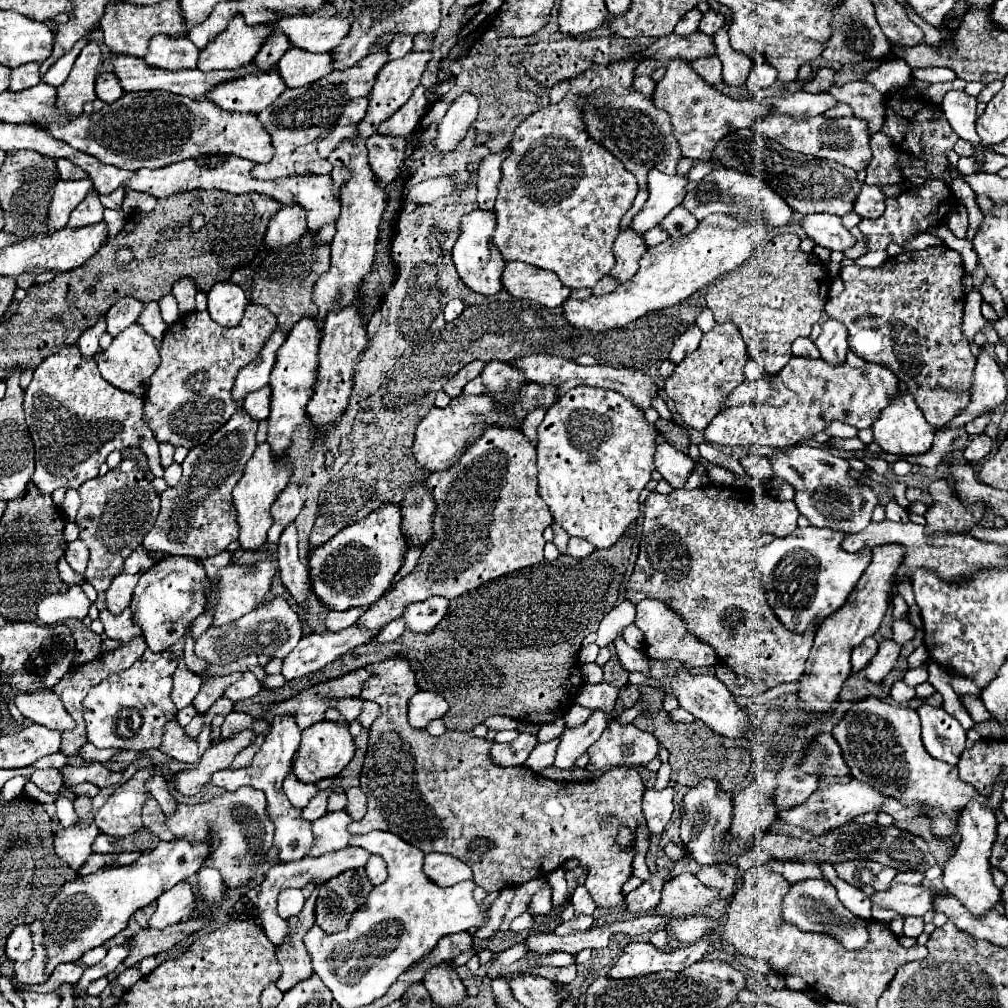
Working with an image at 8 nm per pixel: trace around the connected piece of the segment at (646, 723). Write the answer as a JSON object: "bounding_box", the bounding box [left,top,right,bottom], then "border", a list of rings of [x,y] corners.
{"bounding_box":[633,712,751,790],"border":[[[659,712],[657,716],[649,718],[645,714],[637,716],[633,724],[643,730],[653,734],[667,750],[669,750],[669,764],[671,764],[671,780],[695,788],[699,786],[705,778],[711,778],[717,782],[721,790],[733,790],[737,784],[745,780],[745,774],[751,768],[751,752],[747,748],[723,748],[721,736],[715,734],[711,728],[707,728],[703,722],[693,720],[689,724],[675,724],[667,718],[667,712]]]}

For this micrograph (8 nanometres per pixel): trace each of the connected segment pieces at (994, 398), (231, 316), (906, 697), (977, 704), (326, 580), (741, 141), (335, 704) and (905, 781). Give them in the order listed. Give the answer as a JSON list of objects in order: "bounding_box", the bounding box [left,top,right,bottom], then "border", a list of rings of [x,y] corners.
[{"bounding_box":[947,350,1007,426],"border":[[[981,350],[977,356],[977,366],[971,384],[971,406],[963,414],[953,418],[947,426],[963,426],[971,422],[985,410],[997,408],[1005,400],[1005,396],[1007,396],[1005,374],[999,362],[987,350]]]},{"bounding_box":[207,280,247,326],"border":[[[229,280],[213,284],[207,294],[207,300],[209,300],[211,318],[221,326],[239,324],[243,310],[247,306],[247,298],[245,298],[245,292],[241,290],[241,286],[233,284]]]},{"bounding_box":[891,680,915,702],"border":[[[897,680],[891,688],[891,696],[897,700],[897,702],[909,702],[915,698],[915,690],[909,688],[903,680]]]},{"bounding_box":[960,695,991,722],"border":[[[965,695],[960,698],[960,701],[975,722],[983,722],[983,720],[991,718],[991,714],[987,714],[987,708],[985,708],[980,698],[973,695]]]},{"bounding_box":[311,502,407,610],"border":[[[385,502],[367,518],[343,528],[327,544],[311,552],[311,584],[317,598],[331,610],[353,606],[371,606],[393,584],[407,554],[407,536],[403,534],[401,506]]]},{"bounding_box":[713,128,859,216],"border":[[[743,128],[727,134],[715,146],[713,156],[715,162],[721,162],[725,168],[733,168],[743,174],[759,176],[775,190],[795,212],[811,214],[811,212],[829,212],[835,216],[843,216],[851,210],[851,202],[855,194],[859,194],[859,184],[855,172],[847,166],[841,166],[833,160],[819,160],[807,154],[791,152],[779,142],[759,136],[753,128]]]},{"bounding_box":[325,698,363,722],"border":[[[325,698],[325,702],[331,708],[339,710],[347,722],[353,722],[361,714],[361,706],[363,706],[361,698]]]},{"bounding_box":[833,696,977,838],"border":[[[867,696],[855,702],[833,728],[845,762],[851,768],[853,778],[871,782],[901,802],[925,802],[931,810],[931,832],[937,838],[949,838],[955,830],[955,814],[977,792],[971,784],[957,776],[957,766],[943,764],[929,756],[921,742],[919,714],[907,704],[885,704],[875,696]]]}]

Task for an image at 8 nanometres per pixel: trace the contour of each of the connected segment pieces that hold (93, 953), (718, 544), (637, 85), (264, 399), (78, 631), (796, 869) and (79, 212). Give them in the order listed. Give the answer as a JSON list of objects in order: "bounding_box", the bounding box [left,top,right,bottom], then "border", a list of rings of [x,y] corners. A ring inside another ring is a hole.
[{"bounding_box":[81,946,107,966],"border":[[[99,946],[99,948],[93,948],[93,950],[89,950],[87,954],[83,954],[81,962],[87,964],[87,966],[93,966],[93,964],[97,964],[105,954],[107,954],[107,948],[105,948],[105,946]]]},{"bounding_box":[625,486,817,688],"border":[[[701,486],[693,490],[673,490],[671,494],[651,492],[645,500],[643,534],[639,542],[639,558],[625,588],[625,598],[633,604],[643,598],[657,598],[671,606],[687,620],[687,628],[699,640],[711,644],[719,660],[735,674],[745,674],[755,680],[765,680],[769,688],[781,682],[795,682],[803,676],[805,660],[813,646],[817,626],[811,624],[803,634],[789,630],[769,608],[765,590],[755,572],[757,548],[773,542],[777,536],[787,536],[797,528],[799,510],[793,500],[777,500],[763,488],[763,496],[729,486]]]},{"bounding_box":[633,76,655,98],"border":[[[637,76],[637,78],[633,80],[633,88],[635,88],[639,94],[651,98],[651,94],[653,94],[653,90],[655,90],[655,80],[653,80],[651,76]]]},{"bounding_box":[243,386,271,420],"border":[[[265,386],[263,390],[251,392],[243,402],[243,410],[253,420],[265,420],[269,414],[269,406],[271,406],[271,388],[269,386]]]},{"bounding_box":[63,618,101,664],"border":[[[69,618],[63,620],[63,624],[73,632],[73,638],[77,642],[77,654],[75,654],[75,664],[85,664],[91,662],[97,654],[99,654],[99,646],[101,646],[101,638],[87,628],[83,622]]]},{"bounding_box":[781,864,823,884],"border":[[[781,864],[781,876],[791,884],[807,878],[823,878],[821,870],[815,870],[813,866],[799,866],[799,864]]]},{"bounding_box":[67,190,103,228],"border":[[[91,190],[83,198],[83,202],[71,212],[71,218],[67,224],[71,228],[79,228],[79,226],[89,226],[89,224],[101,222],[101,220],[103,220],[103,204],[99,200],[97,190]]]}]

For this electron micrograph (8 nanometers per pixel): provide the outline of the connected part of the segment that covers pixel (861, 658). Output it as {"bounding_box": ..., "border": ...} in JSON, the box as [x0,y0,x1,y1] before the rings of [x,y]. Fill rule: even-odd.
{"bounding_box":[851,638,879,670],"border":[[[865,638],[863,644],[855,646],[855,650],[851,652],[851,666],[853,670],[861,670],[865,664],[869,664],[869,660],[875,656],[879,644],[875,638]]]}

